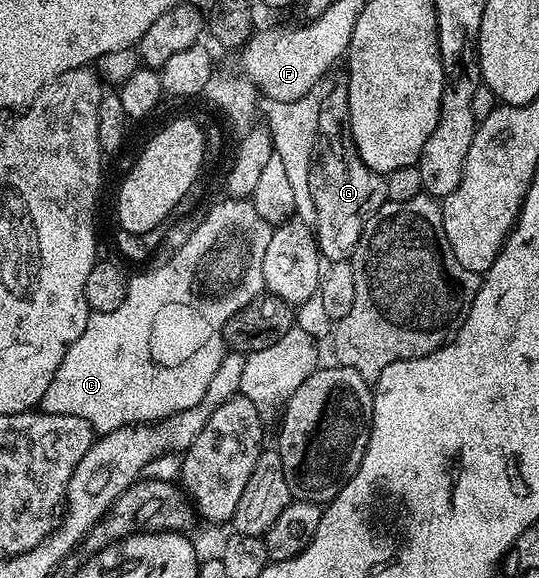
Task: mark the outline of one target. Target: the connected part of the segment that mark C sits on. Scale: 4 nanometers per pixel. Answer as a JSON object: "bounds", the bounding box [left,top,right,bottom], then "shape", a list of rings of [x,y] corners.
{"bounds":[40,198,274,434],"shape":[[[224,198],[201,221],[197,229],[177,248],[170,260],[150,272],[130,279],[123,306],[110,312],[94,312],[87,326],[63,354],[40,411],[71,414],[83,418],[94,433],[104,434],[132,424],[155,424],[176,412],[191,410],[207,394],[211,378],[219,370],[227,351],[225,327],[236,312],[262,295],[263,254],[271,242],[274,225],[260,216],[252,199]]]}

